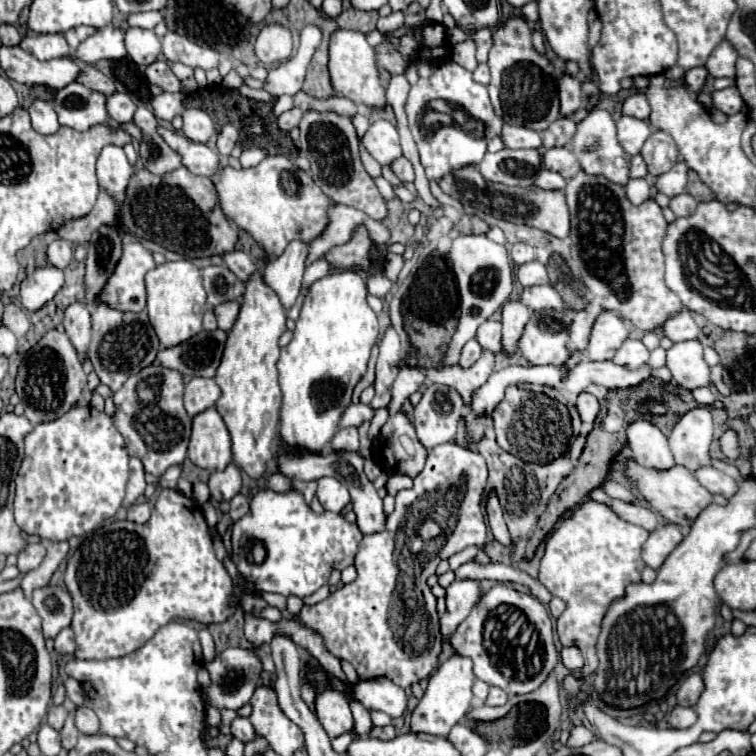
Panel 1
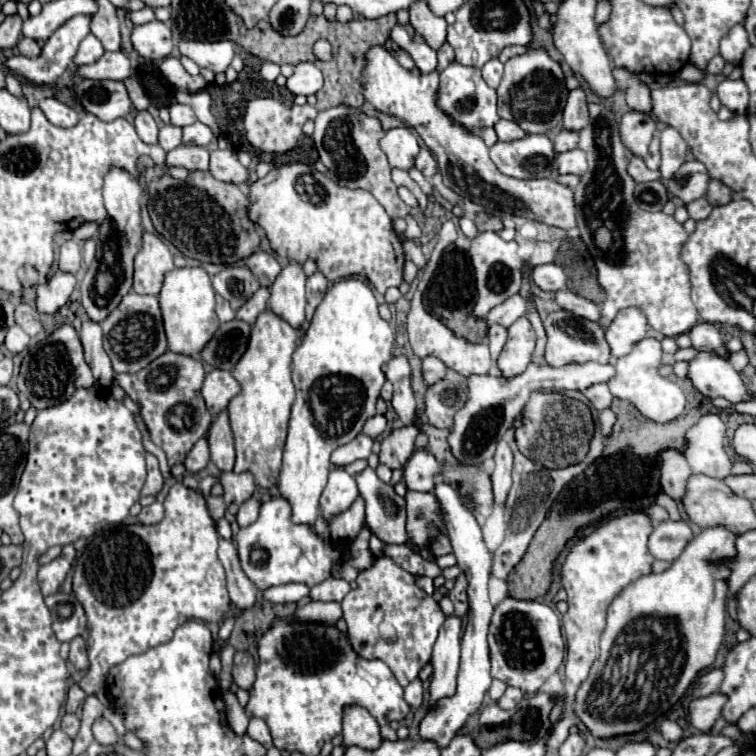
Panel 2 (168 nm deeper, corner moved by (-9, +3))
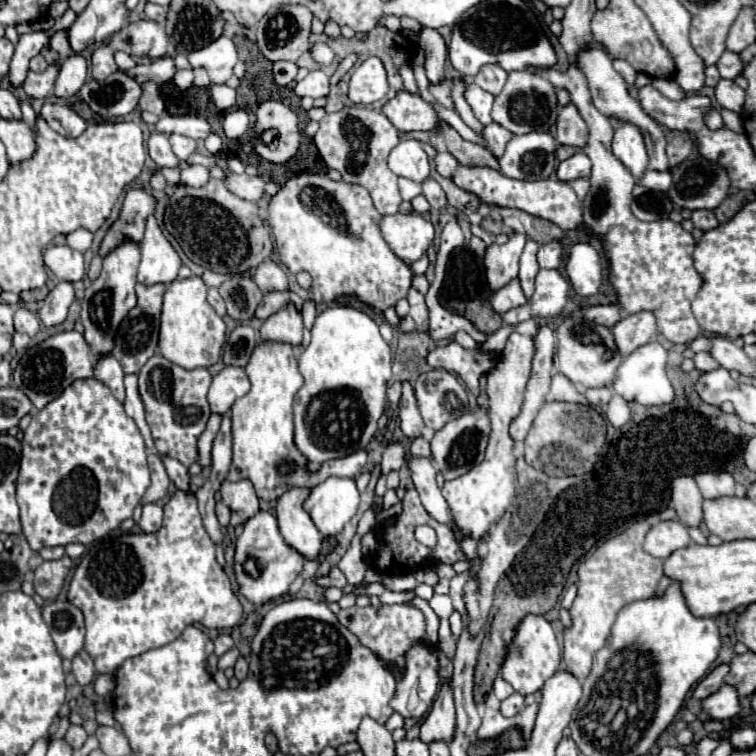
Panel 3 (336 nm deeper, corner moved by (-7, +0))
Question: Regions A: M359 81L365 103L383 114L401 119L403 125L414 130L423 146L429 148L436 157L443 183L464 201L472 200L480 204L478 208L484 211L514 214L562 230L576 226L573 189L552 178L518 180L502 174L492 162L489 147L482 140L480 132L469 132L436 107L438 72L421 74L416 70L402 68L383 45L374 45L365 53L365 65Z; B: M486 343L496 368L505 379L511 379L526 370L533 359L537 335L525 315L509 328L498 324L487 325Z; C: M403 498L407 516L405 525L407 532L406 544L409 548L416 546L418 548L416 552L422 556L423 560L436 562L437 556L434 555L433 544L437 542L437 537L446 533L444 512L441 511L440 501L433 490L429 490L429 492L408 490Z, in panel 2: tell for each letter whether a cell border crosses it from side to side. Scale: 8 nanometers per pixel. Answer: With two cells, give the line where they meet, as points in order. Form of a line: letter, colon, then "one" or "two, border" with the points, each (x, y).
A: one
B: two, border (507, 328), (506, 339), (497, 359)
C: one

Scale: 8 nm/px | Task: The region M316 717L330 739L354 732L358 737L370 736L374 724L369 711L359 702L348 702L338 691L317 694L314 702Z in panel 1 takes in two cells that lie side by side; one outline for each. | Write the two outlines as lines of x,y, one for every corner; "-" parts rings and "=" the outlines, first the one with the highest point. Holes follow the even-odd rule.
326,690
317,694
314,702
316,717
330,739
340,738
340,735
354,732
354,717
350,702
338,691
=
355,701
350,702
350,708
354,717
354,734
358,737
370,736
374,724
369,711

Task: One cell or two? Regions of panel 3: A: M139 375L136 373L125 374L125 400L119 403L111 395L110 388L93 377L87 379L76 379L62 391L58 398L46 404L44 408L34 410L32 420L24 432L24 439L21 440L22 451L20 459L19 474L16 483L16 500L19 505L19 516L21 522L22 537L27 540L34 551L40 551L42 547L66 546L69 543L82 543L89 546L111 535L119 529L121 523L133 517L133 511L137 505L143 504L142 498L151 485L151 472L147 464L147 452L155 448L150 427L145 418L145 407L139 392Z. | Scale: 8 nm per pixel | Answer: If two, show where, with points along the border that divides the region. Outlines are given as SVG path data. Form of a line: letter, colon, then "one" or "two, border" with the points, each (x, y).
A: two, border (123, 403), (123, 409), (134, 421), (143, 438), (144, 446), (148, 450)

